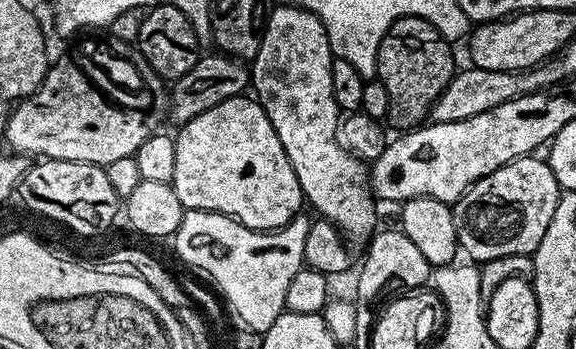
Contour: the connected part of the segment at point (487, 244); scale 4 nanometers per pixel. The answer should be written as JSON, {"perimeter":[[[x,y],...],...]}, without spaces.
{"perimeter":[[[542,157],[518,158],[497,168],[489,176],[477,180],[453,204],[451,215],[457,232],[459,250],[471,257],[468,259],[479,264],[497,260],[498,257],[517,256],[518,254],[534,255],[543,237],[552,229],[551,221],[553,212],[557,212],[560,193],[559,182]]]}

